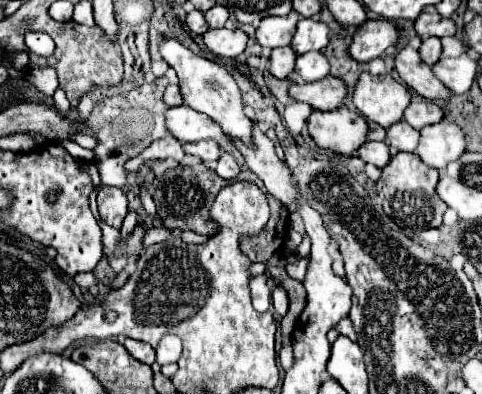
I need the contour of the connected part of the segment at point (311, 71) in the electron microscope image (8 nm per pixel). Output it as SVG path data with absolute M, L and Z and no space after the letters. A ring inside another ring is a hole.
M309 52L297 58L295 72L305 80L305 82L315 82L321 80L329 74L329 62L323 52Z

